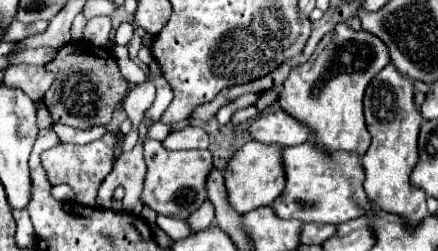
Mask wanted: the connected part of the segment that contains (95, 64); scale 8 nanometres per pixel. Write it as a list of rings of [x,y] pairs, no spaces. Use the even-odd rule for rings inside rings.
[[[62,46],[54,60],[46,64],[48,70],[56,74],[52,88],[44,94],[44,106],[48,108],[54,124],[66,124],[80,130],[90,130],[94,126],[106,126],[112,120],[116,104],[128,92],[128,82],[120,76],[116,60],[110,50],[84,46],[80,48],[82,58],[72,58],[72,52]]]

